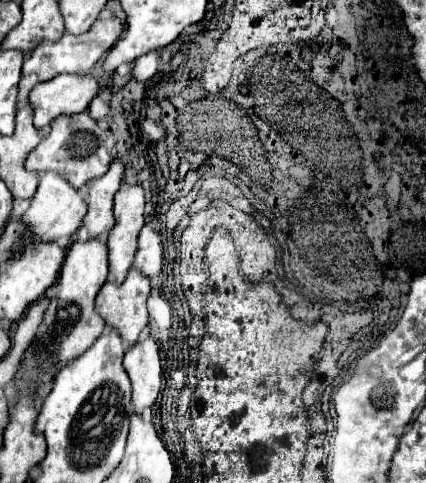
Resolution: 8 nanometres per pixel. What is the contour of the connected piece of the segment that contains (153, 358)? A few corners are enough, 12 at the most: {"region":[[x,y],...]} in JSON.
{"region":[[143,339],[123,367],[133,407],[143,413],[161,391],[159,347]]}

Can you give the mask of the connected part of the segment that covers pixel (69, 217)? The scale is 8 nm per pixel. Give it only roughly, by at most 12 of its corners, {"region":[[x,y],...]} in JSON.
{"region":[[47,171],[23,221],[39,241],[71,237],[87,203]]}

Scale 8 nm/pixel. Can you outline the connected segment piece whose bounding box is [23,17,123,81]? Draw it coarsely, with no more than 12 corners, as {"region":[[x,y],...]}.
{"region":[[117,17],[41,41],[23,75],[87,73],[123,31]]}

